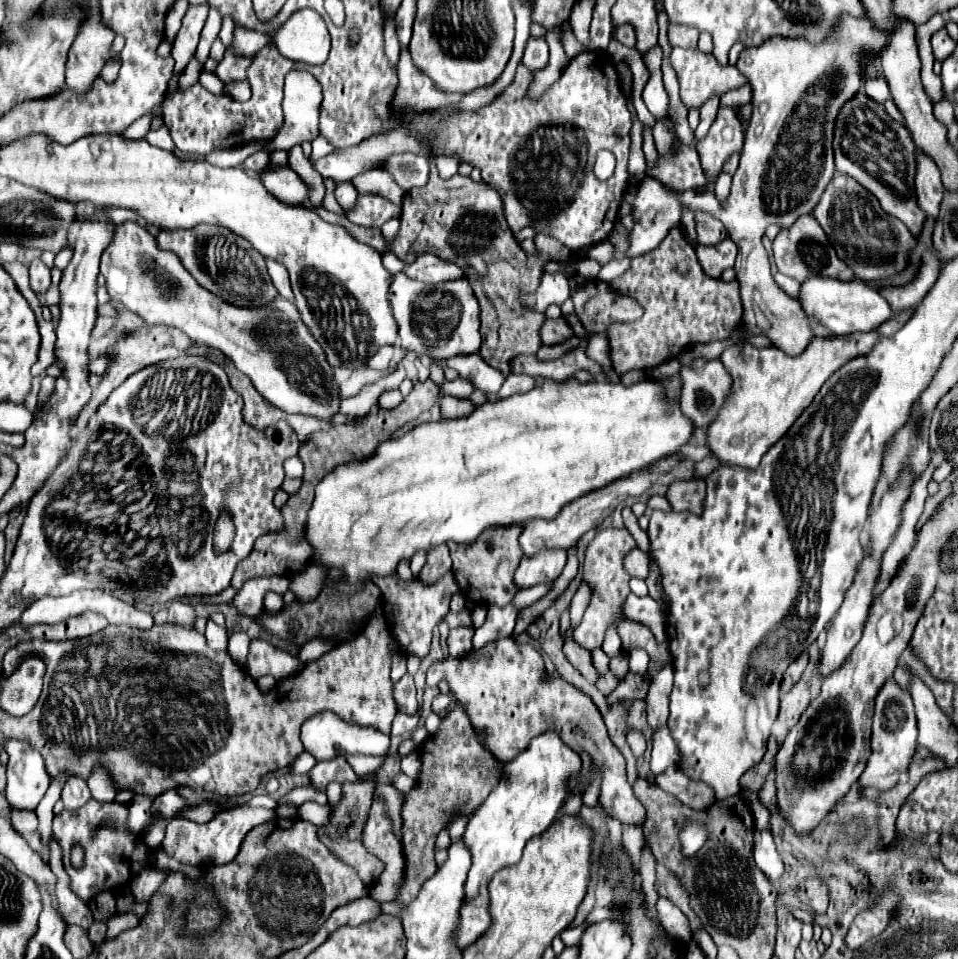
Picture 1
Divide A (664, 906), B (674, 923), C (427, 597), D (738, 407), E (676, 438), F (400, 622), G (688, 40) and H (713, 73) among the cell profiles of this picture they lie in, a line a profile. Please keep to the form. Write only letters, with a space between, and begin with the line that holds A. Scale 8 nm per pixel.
A B
C F
D
E
G
H

